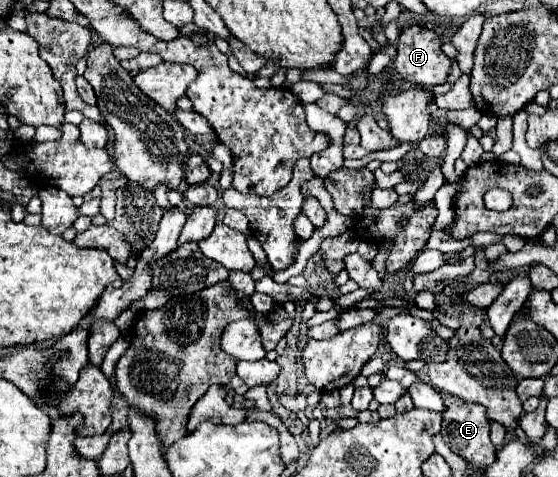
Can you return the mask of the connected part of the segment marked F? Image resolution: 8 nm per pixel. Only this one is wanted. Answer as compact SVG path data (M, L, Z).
M408 26L408 28L402 28L398 42L400 44L396 46L396 60L392 62L396 74L400 74L404 80L424 86L424 88L432 88L436 84L446 82L452 62L442 52L442 40L436 32L422 28L422 26Z

